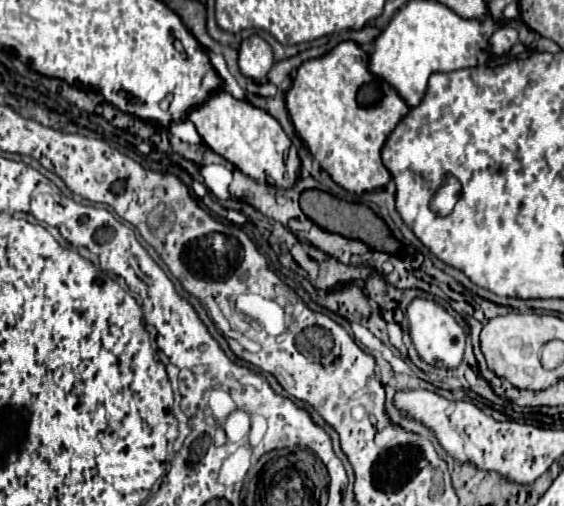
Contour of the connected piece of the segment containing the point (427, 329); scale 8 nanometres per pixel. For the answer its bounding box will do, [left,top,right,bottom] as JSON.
[406,299,466,369]

